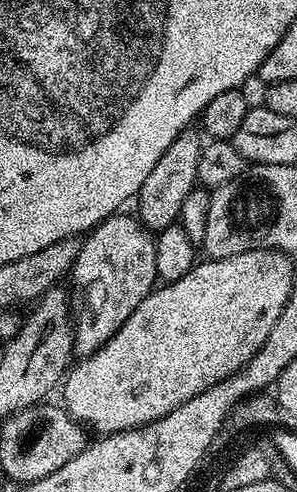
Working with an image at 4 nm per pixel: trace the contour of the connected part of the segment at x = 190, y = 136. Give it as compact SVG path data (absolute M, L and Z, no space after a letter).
M188 129L181 132L177 141L173 141L173 145L169 145L169 149L161 153L161 161L153 165L153 173L145 177L145 185L141 185L137 196L137 204L139 203L137 218L148 231L158 233L176 222L185 197L189 197L189 193L196 190L199 183L199 162L204 148L199 139L201 140L201 135L198 130Z

